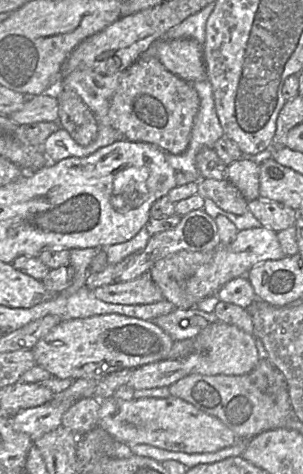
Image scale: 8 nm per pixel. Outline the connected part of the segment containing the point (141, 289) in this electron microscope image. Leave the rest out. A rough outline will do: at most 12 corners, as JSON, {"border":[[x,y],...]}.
{"border":[[149,272],[91,293],[113,304],[144,305],[164,299]]}

